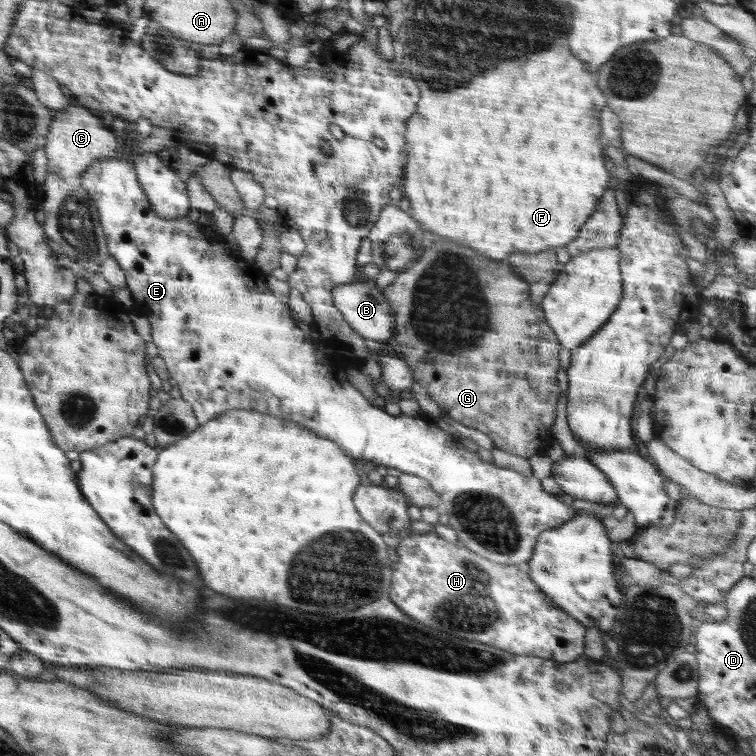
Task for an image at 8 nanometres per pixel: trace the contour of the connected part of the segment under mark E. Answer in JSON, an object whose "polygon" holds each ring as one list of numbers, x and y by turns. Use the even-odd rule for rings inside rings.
{"polygon":[[119,154,118,157,104,157,92,166,88,167,88,171,80,175,75,181,88,192,97,208,100,224,105,234,105,243,111,257,118,262,120,268,124,270,127,280,127,287,130,289,133,300,133,311,142,316,146,316,151,324,151,335,154,344,158,349,158,357,162,358,165,366,171,376,171,381,178,385,181,392,181,399,191,406,195,414,197,422,201,425,230,410,256,410,263,414,272,414,283,420,290,420,306,426,318,436,324,436,333,442,336,442,344,451,350,455,352,460,364,460,373,462,374,465,382,465,384,467,393,467,406,474,414,474,419,478,424,478,441,500,442,510,448,515,448,525,456,531,460,545,466,549,501,565,518,565,523,567,524,564,532,558,532,554,536,547,539,535,542,531,554,528,574,517,575,511,572,506,568,506,558,500,557,496,545,492,541,485,541,480,531,476,523,476,510,468,501,468,491,462,484,462,480,459,478,453,466,449,460,442,460,437,452,430,441,425,438,421,429,420,426,417,414,418,412,416,390,416,385,410,381,410,370,404,368,400,353,387,344,376,344,370,337,367,332,361,325,358,324,353,316,349,313,342,304,331,298,327,298,321,290,315,288,304,282,303,274,296,272,291,267,288,264,283,265,275,258,270,249,268,246,261,240,258,239,254,228,251,222,243,222,234,213,231,207,227,206,222,192,222,187,217,176,219,166,219,160,217,154,211,152,204,148,201,144,189,140,188,138,177,136,177,136,169,129,156]]}

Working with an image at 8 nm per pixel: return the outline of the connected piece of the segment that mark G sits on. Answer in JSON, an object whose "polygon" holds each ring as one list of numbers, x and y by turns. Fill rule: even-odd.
{"polygon":[[438,240,434,244,424,247,422,256,413,263,412,268,407,268,394,282,383,289,384,297,392,305,394,313,394,336,391,343,397,353,403,358,412,371,414,382,418,382,426,388,430,397,436,401,442,409,442,415,446,415,452,420,486,433,493,441,493,447,502,449,508,453,529,459,534,454,546,454,556,442,551,434,551,428,556,417,557,401,561,390,558,387,556,372,559,369,559,352,561,349,559,340,554,331,546,323,542,307,535,305,530,300,530,285,526,277,521,277,518,273,512,272,512,268,500,260,492,260,484,254,472,252,470,248,462,248,456,242,448,240],[448,246,456,246,456,252,466,252,466,254,448,254]]}

